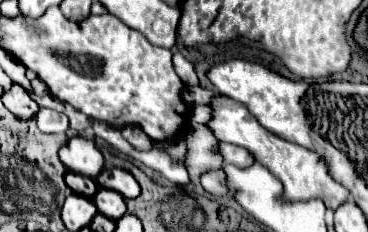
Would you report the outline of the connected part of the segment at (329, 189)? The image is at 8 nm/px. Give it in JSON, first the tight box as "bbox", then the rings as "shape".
{"bbox":[207,96,345,210],"shape":[[[217,96],[211,102],[213,108],[213,118],[207,124],[217,138],[223,142],[231,142],[237,146],[247,148],[257,162],[261,162],[265,168],[269,168],[281,182],[283,182],[282,199],[286,201],[309,200],[309,198],[321,198],[327,208],[337,210],[341,204],[345,204],[345,188],[331,178],[327,162],[313,150],[307,150],[299,144],[289,144],[289,140],[283,140],[263,128],[251,114],[249,110],[235,102],[233,98],[227,96]]]}

